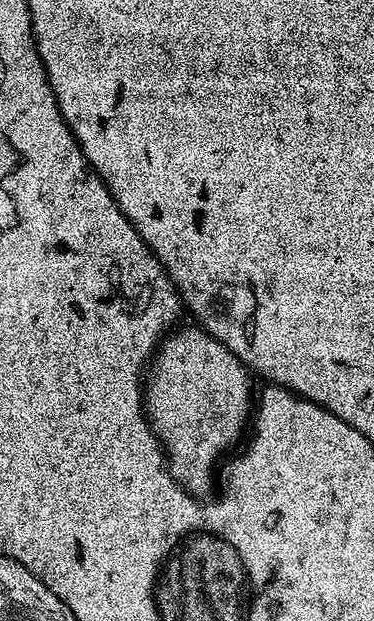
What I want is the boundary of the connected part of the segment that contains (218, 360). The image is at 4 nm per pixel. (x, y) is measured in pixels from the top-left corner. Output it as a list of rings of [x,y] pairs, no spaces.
[[[200,327],[181,328],[174,328],[153,354],[143,381],[143,400],[149,425],[161,442],[161,448],[169,462],[169,472],[176,481],[181,482],[187,492],[201,499],[213,485],[213,464],[221,456],[224,458],[237,440],[240,442],[246,436],[247,426],[255,409],[255,389],[253,393],[253,385],[249,382],[250,370],[246,369],[245,364],[233,352],[223,347],[223,343],[219,343]]]

